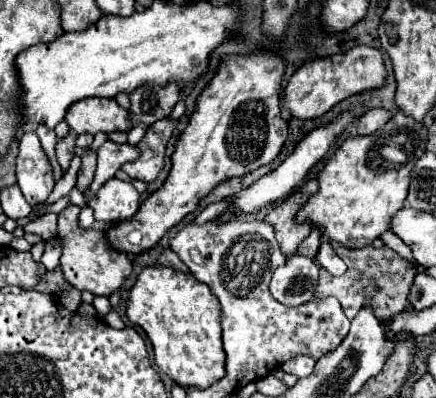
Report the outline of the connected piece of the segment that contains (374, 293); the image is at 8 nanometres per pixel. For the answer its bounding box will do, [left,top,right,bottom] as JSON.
[315,243,417,319]

